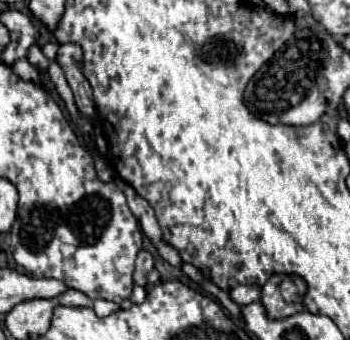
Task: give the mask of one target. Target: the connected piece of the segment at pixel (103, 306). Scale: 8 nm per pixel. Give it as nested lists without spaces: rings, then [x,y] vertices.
[[[98,299],[98,301],[94,303],[94,311],[96,311],[98,317],[106,317],[108,313],[114,313],[114,311],[118,311],[118,309],[120,309],[120,307],[118,307],[116,303],[112,303],[112,301]]]

